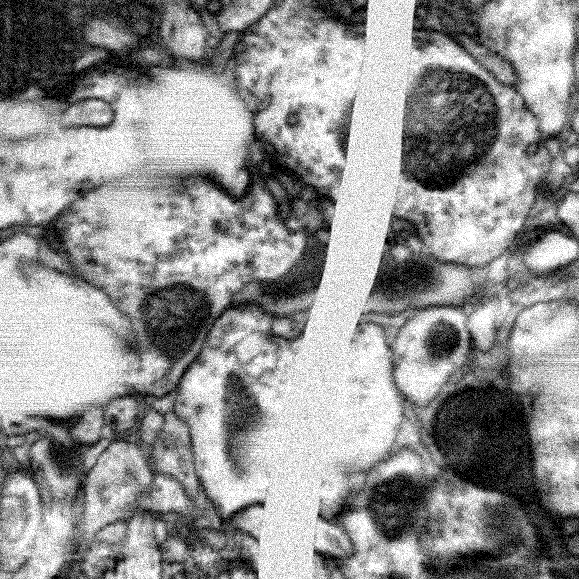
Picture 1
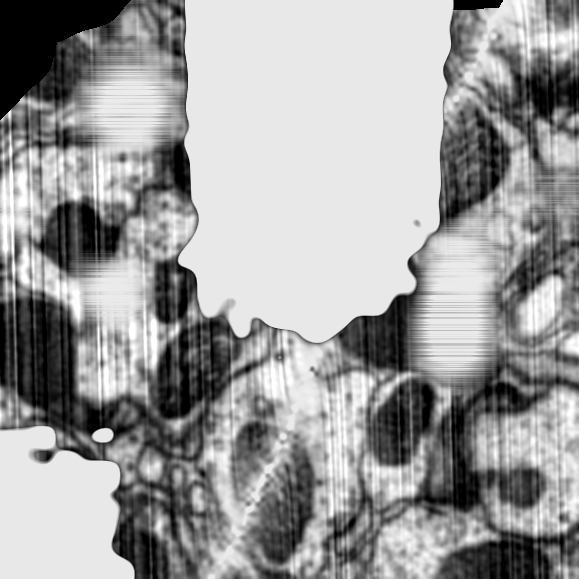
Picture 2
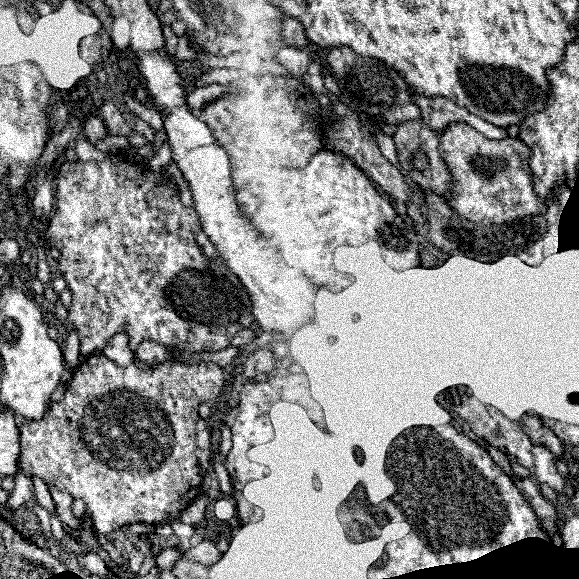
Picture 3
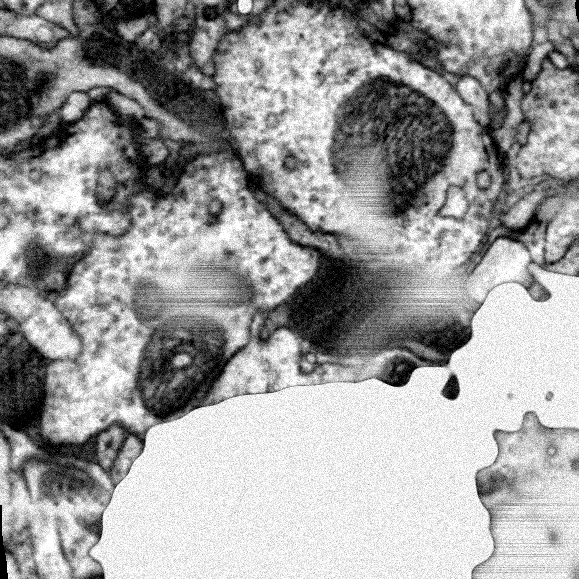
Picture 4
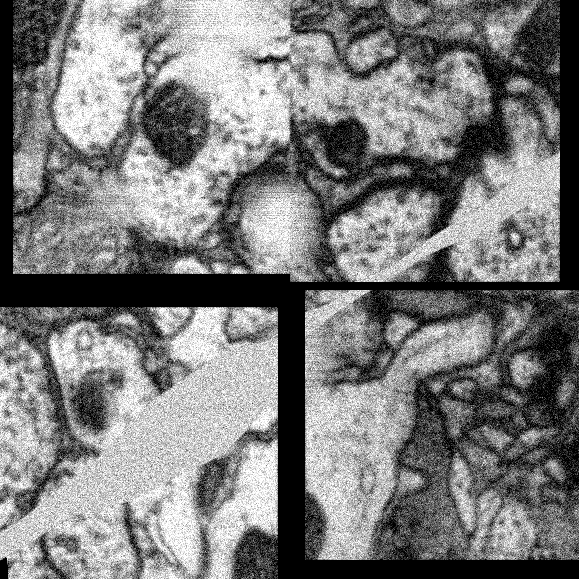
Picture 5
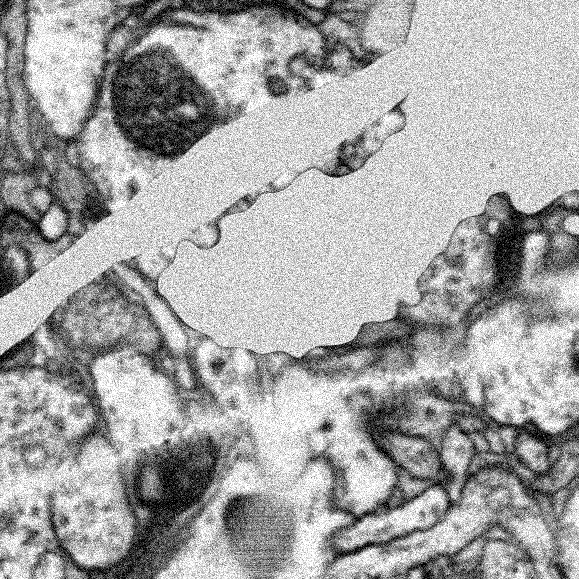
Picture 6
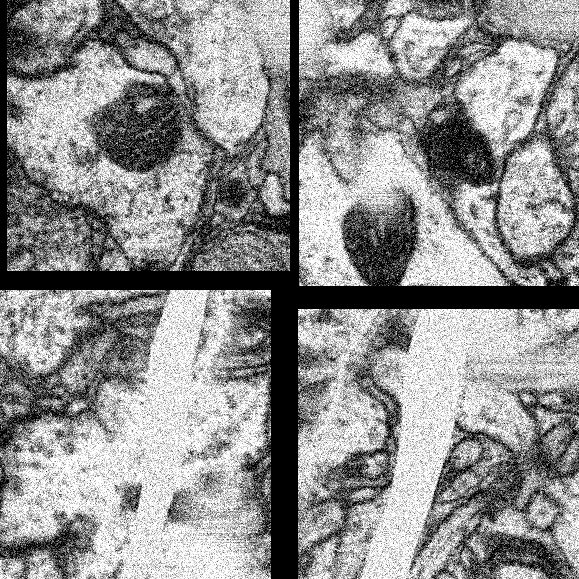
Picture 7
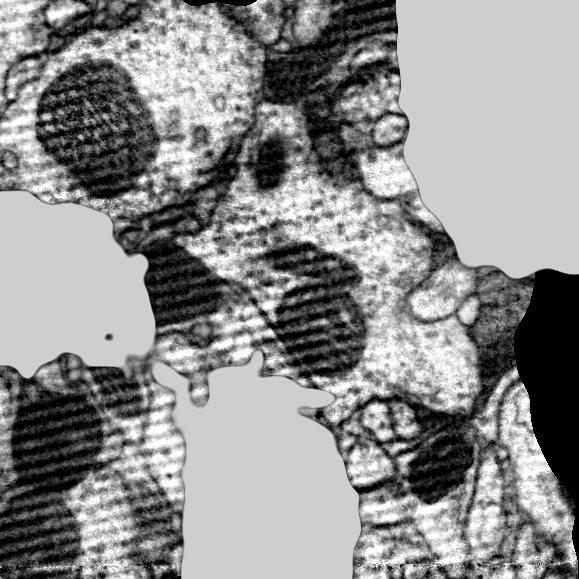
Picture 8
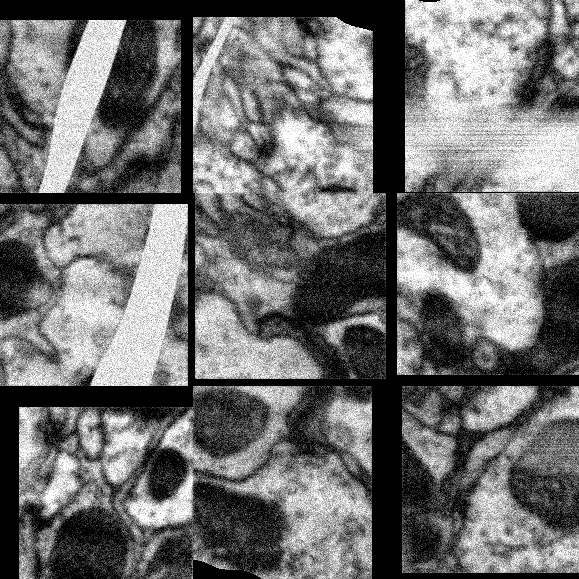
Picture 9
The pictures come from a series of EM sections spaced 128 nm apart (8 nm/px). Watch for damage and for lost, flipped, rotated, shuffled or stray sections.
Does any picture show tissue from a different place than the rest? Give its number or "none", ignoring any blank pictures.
3

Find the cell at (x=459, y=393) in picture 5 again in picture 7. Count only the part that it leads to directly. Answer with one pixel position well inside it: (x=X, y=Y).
(x=467, y=453)

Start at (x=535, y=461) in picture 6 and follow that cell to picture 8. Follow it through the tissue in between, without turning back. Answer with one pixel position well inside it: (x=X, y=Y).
(x=405, y=426)

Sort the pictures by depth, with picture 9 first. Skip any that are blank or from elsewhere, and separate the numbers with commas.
9, 2, 4, 8, 1, 6, 7, 5

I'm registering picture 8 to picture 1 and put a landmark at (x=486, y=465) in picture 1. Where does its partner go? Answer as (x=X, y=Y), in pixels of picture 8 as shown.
(x=54, y=469)

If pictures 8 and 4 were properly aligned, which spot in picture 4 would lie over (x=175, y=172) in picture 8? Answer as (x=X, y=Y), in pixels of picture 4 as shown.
(x=320, y=198)

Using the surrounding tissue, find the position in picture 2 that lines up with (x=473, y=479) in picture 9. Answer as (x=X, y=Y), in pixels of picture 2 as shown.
(x=533, y=161)

